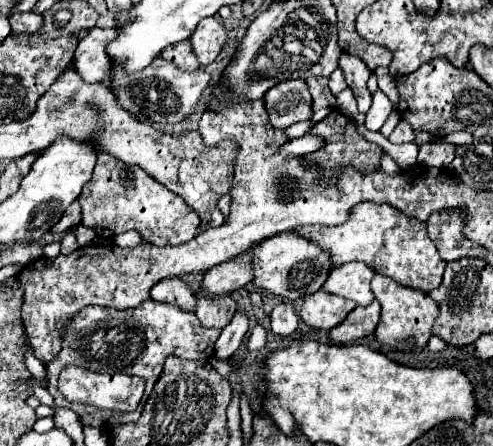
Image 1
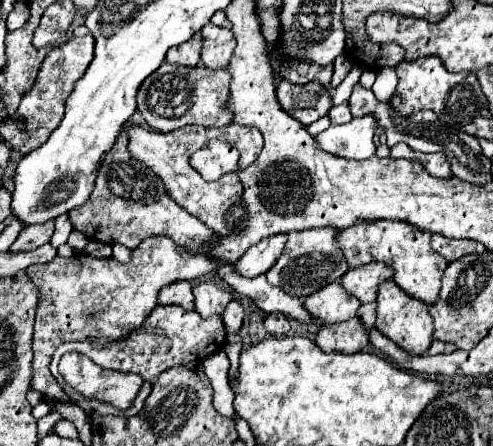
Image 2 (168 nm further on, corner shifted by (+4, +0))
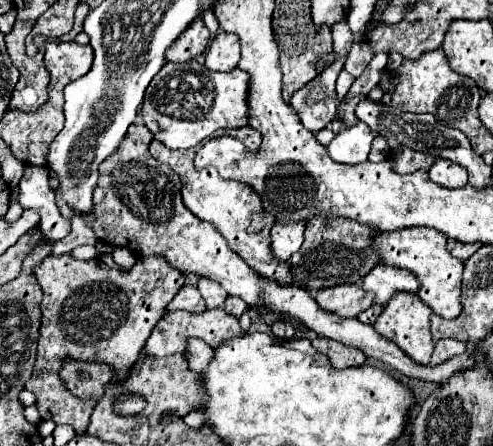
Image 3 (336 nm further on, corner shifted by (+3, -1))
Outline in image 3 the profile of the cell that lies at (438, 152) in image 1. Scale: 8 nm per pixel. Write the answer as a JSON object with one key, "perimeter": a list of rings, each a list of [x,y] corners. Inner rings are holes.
{"perimeter":[[[437,158],[429,168],[429,178],[445,188],[461,188],[467,184],[467,170],[445,158]]]}

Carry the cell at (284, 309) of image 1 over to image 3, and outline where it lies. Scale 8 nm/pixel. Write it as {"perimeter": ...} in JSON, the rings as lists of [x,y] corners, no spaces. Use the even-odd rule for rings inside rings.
{"perimeter":[[[279,320],[271,326],[271,332],[277,336],[277,338],[293,338],[295,334],[295,328],[291,326],[291,322],[285,322],[285,320]]]}

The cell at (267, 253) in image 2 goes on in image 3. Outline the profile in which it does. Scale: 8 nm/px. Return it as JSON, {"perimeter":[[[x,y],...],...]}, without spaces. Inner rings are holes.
{"perimeter":[[[293,222],[293,226],[277,226],[275,224],[271,228],[273,258],[287,262],[291,258],[291,254],[295,254],[301,248],[303,232],[305,232],[303,222]]]}

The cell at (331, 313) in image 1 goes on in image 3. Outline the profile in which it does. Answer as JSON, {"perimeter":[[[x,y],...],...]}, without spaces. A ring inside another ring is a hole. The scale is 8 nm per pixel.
{"perimeter":[[[341,284],[319,290],[315,294],[317,304],[341,318],[357,318],[363,310],[373,304],[373,294],[361,290],[357,284]]]}

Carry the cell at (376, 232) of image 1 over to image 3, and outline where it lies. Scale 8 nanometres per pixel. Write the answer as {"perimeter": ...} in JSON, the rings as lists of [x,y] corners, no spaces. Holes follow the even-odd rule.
{"perimeter":[[[401,228],[393,232],[377,232],[371,238],[371,250],[379,256],[379,264],[389,264],[413,272],[419,280],[417,296],[439,316],[455,318],[461,314],[461,272],[463,262],[447,252],[447,238],[433,228]]]}

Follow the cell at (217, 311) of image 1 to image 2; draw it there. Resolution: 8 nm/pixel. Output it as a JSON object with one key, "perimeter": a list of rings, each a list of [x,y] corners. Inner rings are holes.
{"perimeter":[[[200,283],[194,287],[194,297],[196,297],[196,311],[202,317],[210,315],[222,315],[226,305],[234,299],[232,293],[224,291],[222,287],[214,283]]]}

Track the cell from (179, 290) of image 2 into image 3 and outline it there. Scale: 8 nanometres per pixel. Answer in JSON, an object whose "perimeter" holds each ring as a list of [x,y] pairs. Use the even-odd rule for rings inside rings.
{"perimeter":[[[183,286],[177,296],[169,302],[167,310],[187,310],[187,312],[203,312],[205,302],[197,290],[197,286]]]}

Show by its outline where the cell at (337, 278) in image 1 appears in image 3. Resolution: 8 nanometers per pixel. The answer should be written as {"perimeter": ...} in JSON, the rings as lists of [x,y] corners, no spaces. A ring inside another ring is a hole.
{"perimeter":[[[379,264],[363,278],[361,288],[373,292],[375,304],[383,306],[393,296],[393,292],[417,292],[417,278],[409,270]]]}

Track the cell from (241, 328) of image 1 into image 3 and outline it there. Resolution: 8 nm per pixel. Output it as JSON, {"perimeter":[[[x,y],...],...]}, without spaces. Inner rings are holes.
{"perimeter":[[[229,296],[229,298],[227,298],[227,302],[225,302],[225,312],[227,312],[227,314],[239,318],[245,310],[247,310],[247,304],[245,304],[241,298],[237,298],[237,296]]]}

